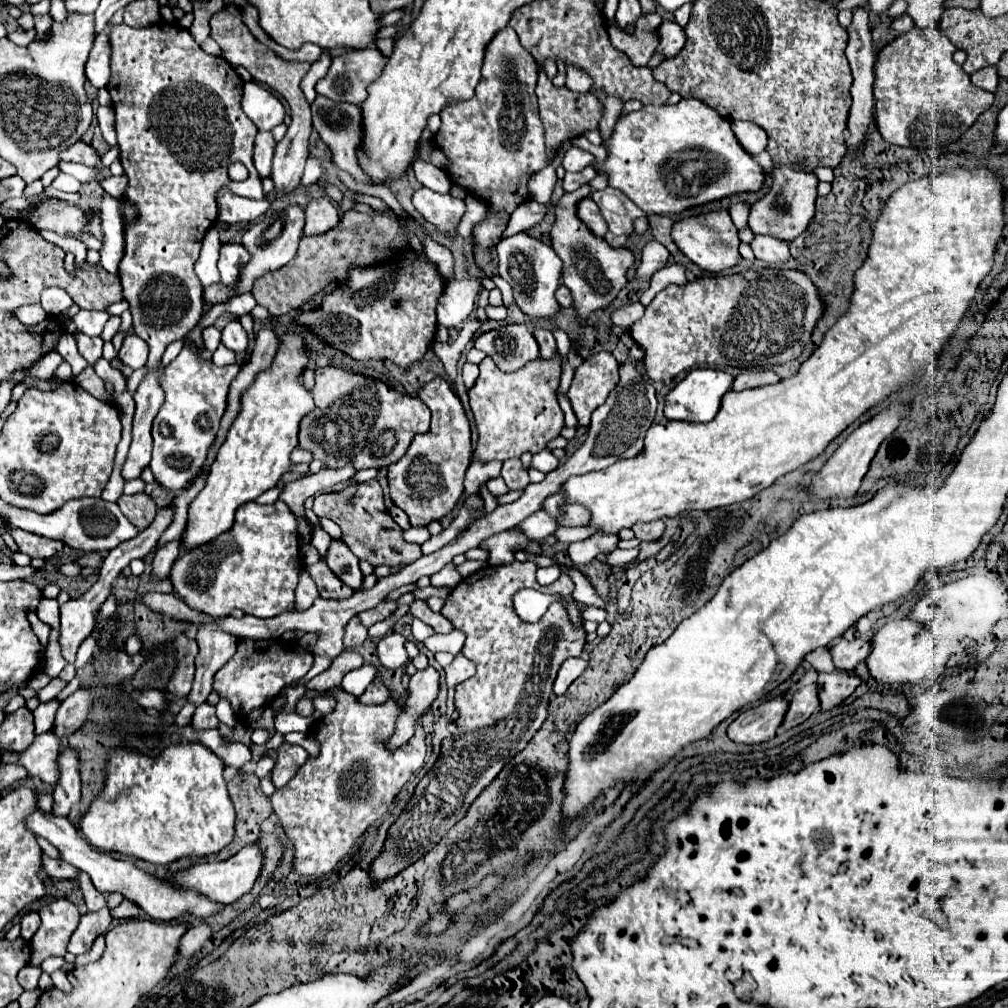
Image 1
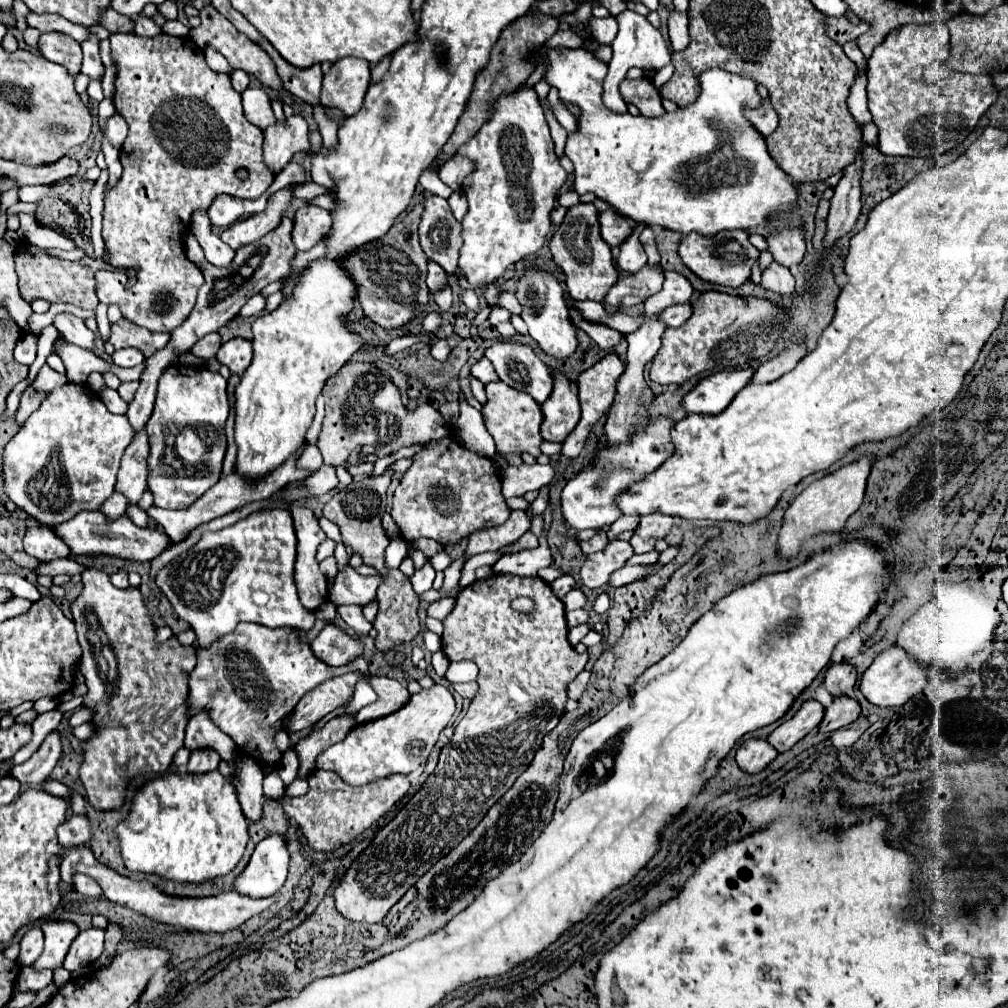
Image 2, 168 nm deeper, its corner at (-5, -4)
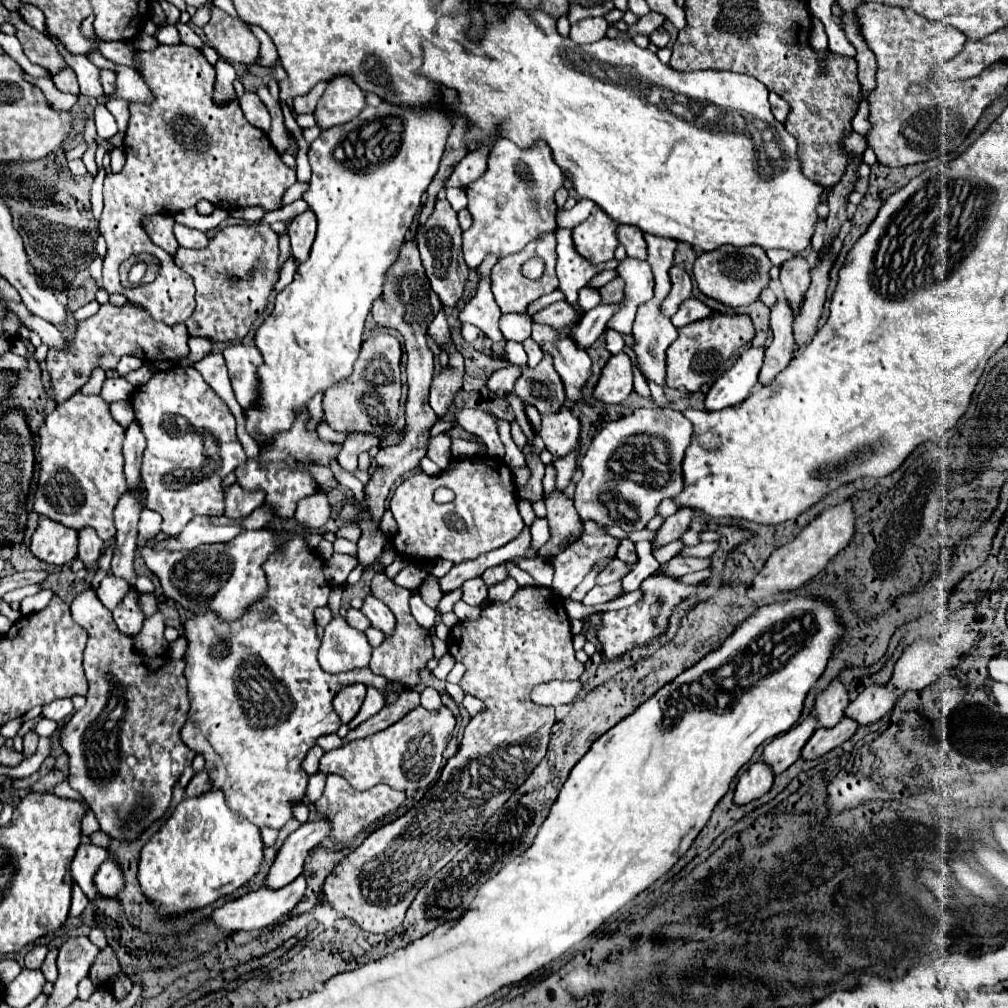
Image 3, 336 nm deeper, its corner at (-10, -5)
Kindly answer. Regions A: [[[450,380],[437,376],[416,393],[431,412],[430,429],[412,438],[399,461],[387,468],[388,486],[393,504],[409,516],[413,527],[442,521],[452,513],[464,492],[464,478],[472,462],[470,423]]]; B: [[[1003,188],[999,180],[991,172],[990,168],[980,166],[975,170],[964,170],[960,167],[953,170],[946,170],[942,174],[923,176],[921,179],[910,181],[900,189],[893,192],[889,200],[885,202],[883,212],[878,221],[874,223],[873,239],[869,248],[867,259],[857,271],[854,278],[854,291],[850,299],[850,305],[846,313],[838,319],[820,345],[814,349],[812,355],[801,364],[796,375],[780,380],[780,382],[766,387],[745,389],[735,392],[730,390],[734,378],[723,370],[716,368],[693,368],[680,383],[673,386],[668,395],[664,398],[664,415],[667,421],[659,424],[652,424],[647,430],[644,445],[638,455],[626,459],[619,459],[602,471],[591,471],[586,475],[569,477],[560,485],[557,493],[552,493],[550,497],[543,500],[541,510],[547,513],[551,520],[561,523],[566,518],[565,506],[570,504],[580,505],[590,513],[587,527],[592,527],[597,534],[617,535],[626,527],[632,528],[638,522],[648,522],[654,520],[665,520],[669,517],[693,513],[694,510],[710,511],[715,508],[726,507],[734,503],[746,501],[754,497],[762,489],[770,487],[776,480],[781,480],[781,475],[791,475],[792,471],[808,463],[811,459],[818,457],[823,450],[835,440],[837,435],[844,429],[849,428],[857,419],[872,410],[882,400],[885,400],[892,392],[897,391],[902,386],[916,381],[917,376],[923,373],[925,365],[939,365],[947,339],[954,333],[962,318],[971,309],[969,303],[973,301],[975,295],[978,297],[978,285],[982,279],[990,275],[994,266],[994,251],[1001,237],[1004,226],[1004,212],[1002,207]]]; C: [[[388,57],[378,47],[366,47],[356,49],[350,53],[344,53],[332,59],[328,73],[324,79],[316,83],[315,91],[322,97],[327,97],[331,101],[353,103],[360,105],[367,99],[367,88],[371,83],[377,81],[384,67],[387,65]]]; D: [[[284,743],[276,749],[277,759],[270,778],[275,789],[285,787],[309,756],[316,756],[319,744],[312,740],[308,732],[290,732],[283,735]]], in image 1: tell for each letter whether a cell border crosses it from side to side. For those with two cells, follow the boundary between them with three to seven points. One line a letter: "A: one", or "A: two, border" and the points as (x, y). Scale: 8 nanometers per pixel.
A: one
B: two, border (730, 390), (721, 398), (718, 410), (714, 417), (708, 421), (667, 420)
C: one
D: two, border (284, 743), (299, 745), (310, 755)

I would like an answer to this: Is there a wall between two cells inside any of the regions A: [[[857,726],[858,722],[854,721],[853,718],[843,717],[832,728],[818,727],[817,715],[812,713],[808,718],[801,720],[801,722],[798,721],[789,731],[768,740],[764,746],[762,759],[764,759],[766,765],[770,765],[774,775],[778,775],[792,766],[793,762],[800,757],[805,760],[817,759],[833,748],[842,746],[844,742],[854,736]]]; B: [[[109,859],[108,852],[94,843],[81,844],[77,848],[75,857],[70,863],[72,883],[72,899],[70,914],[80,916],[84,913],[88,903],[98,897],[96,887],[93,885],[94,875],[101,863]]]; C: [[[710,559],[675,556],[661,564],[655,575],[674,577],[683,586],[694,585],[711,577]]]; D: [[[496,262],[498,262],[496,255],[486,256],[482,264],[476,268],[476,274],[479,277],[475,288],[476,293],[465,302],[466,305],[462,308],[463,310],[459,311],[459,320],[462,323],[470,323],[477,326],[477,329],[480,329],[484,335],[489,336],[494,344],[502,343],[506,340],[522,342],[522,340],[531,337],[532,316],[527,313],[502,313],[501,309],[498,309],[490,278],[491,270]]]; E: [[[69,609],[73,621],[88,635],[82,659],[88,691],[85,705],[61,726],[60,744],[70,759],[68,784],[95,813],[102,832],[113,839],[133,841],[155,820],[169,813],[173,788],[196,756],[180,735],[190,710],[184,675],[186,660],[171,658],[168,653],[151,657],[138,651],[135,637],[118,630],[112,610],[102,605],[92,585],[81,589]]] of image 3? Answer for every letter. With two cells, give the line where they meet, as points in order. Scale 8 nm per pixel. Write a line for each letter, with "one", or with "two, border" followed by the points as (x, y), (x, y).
A: two, border (817, 726), (801, 747), (800, 754), (802, 756)
B: two, border (71, 880), (81, 890), (91, 901)
C: two, border (708, 568), (684, 573), (674, 579)
D: two, border (502, 313), (497, 322), (505, 340)
E: one

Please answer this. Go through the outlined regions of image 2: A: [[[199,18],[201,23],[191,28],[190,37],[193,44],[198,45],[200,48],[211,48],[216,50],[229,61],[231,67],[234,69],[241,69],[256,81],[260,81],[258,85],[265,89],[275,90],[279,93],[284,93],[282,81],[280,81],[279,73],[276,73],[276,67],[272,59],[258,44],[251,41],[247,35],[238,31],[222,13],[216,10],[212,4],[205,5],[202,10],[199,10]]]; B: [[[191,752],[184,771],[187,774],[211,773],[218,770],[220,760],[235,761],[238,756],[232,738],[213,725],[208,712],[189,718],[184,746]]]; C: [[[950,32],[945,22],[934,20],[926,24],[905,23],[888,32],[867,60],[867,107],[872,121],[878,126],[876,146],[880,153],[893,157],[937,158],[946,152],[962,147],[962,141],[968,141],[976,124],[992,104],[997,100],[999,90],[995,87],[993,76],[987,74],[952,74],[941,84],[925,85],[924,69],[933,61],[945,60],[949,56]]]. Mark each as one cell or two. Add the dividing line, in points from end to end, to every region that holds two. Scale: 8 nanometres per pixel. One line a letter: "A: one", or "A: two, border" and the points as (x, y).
A: one
B: two, border (191, 752), (202, 748), (211, 749), (221, 758)
C: one

